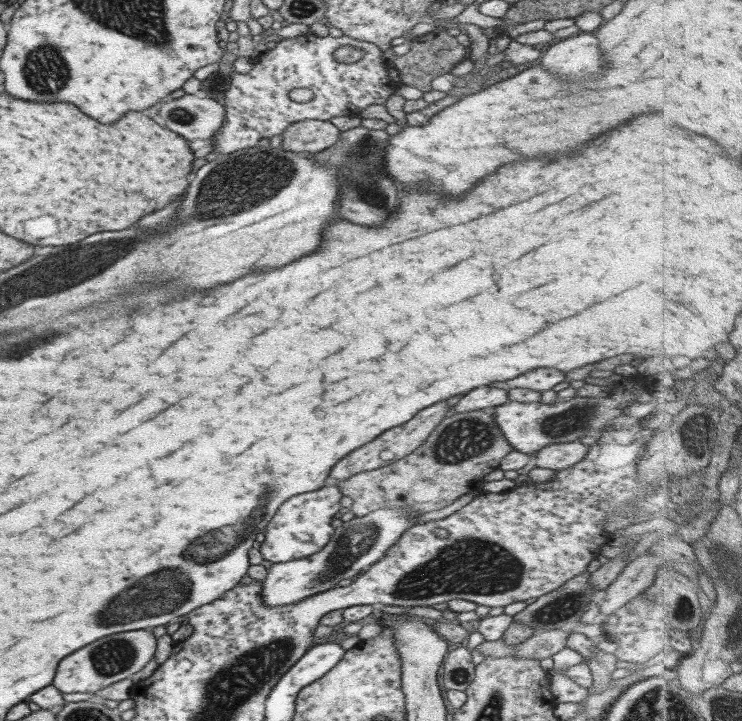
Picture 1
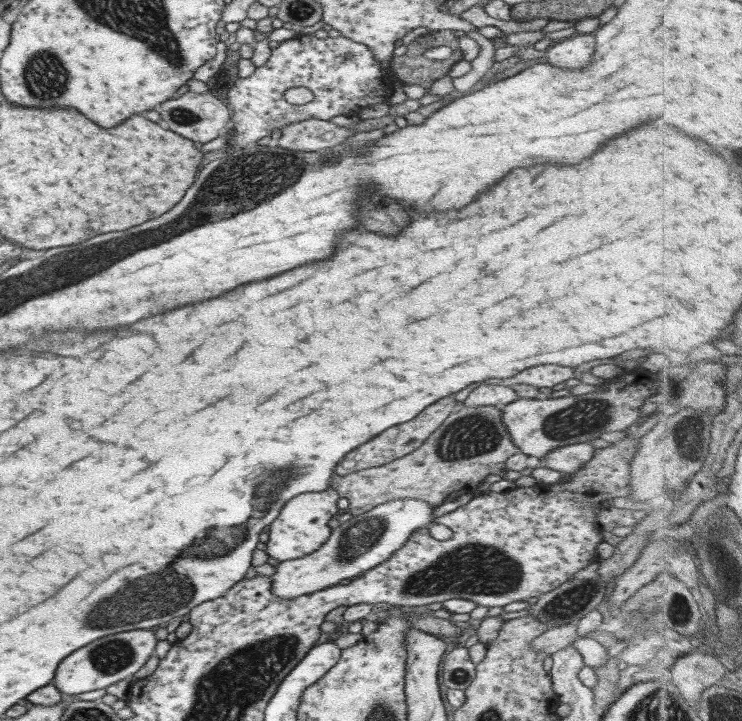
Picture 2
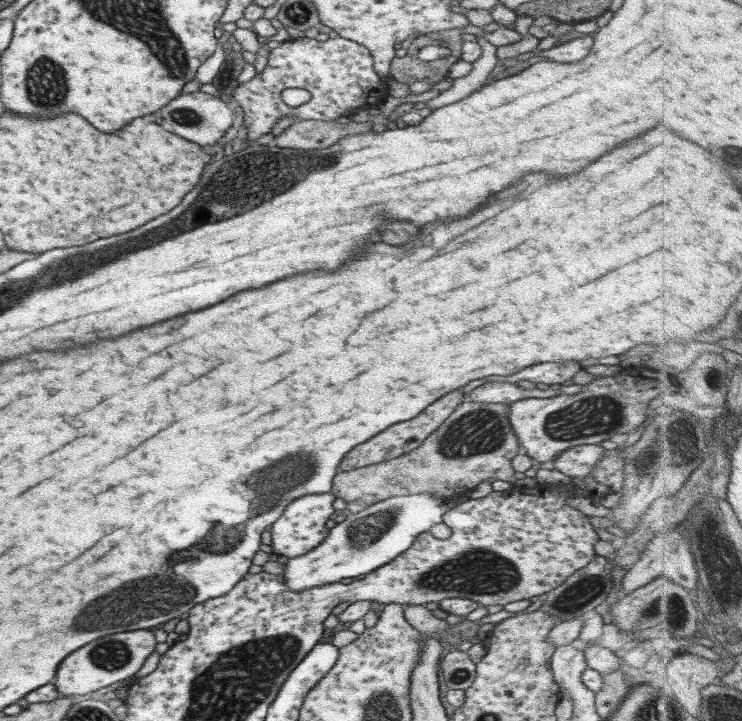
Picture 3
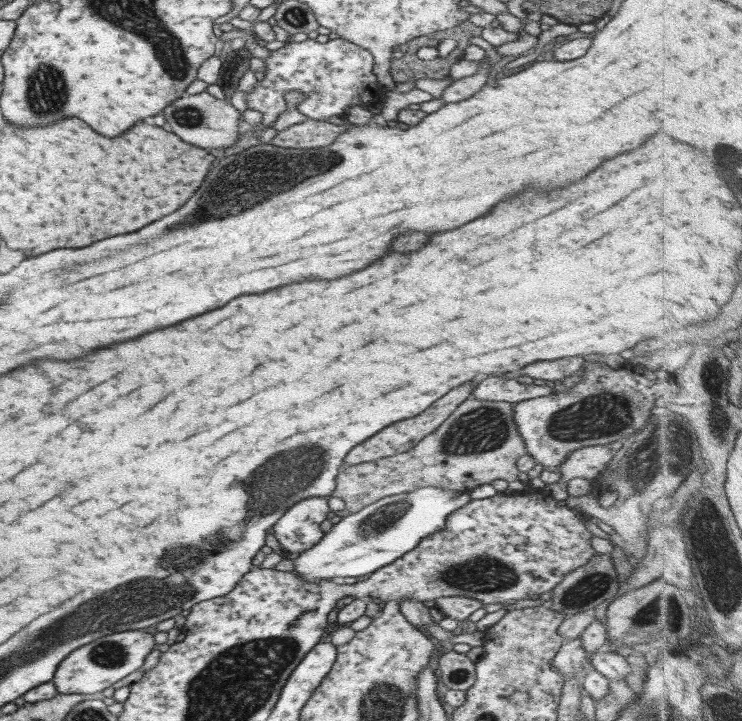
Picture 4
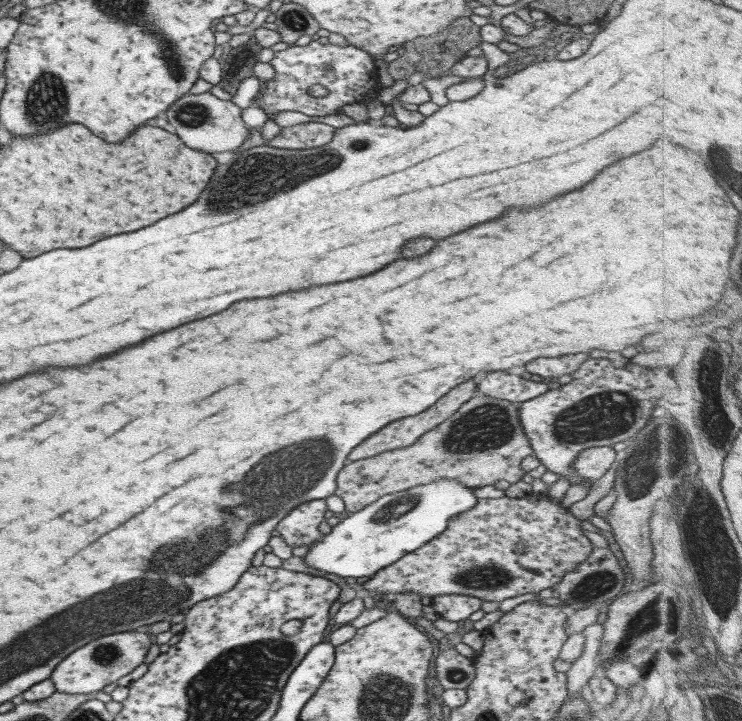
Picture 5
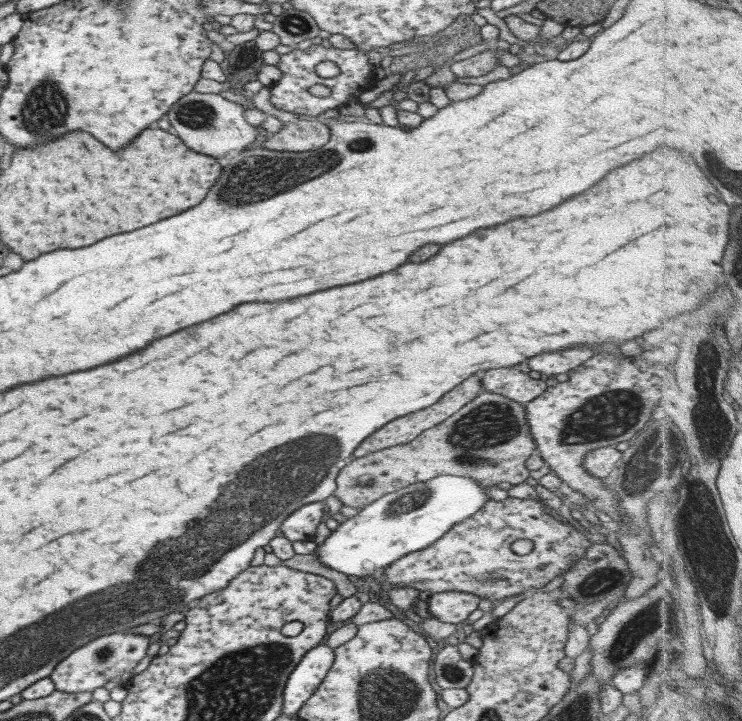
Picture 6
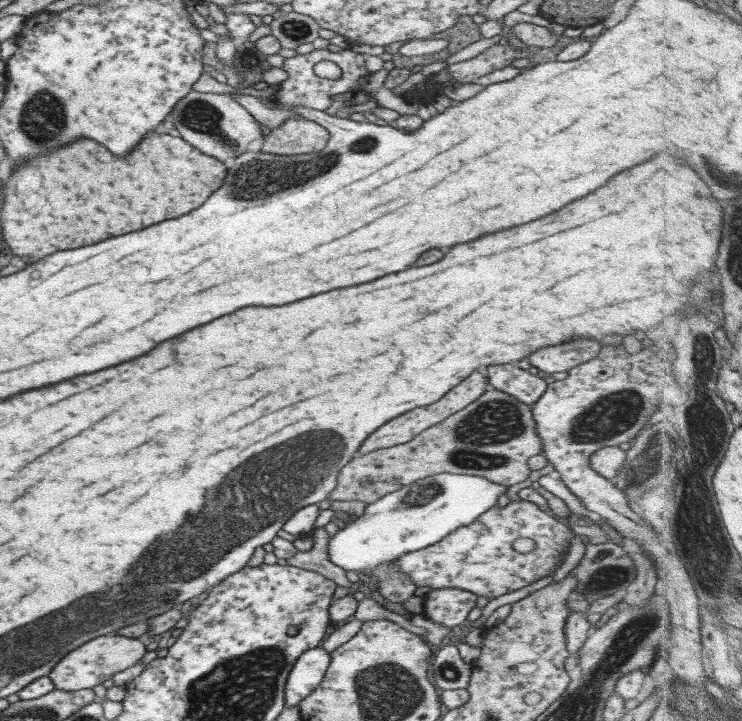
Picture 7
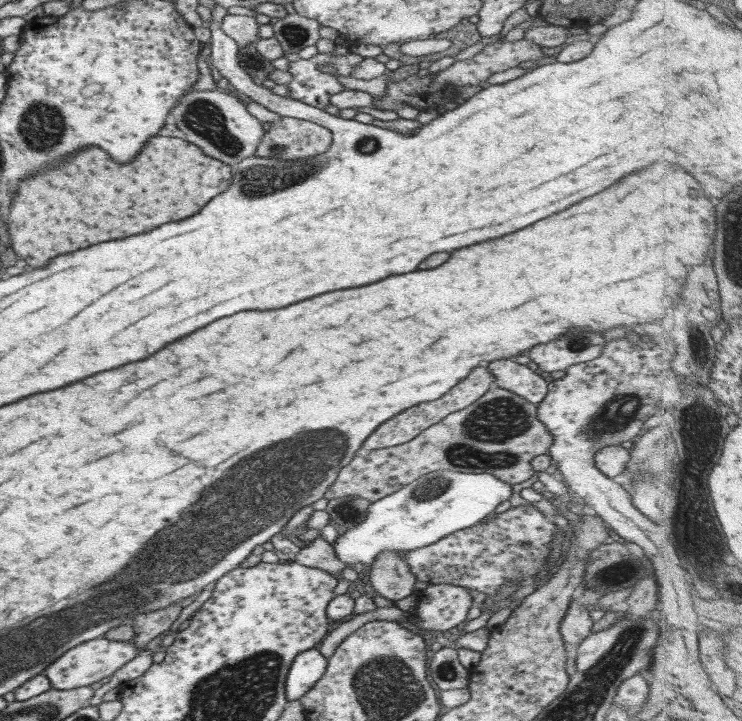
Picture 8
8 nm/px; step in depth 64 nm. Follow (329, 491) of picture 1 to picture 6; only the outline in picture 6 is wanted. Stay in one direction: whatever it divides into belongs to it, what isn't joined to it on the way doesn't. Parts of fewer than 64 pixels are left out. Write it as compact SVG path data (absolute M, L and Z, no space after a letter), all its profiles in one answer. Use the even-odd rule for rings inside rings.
M321 501L304 504L284 518L278 529L289 543L313 540L323 514Z

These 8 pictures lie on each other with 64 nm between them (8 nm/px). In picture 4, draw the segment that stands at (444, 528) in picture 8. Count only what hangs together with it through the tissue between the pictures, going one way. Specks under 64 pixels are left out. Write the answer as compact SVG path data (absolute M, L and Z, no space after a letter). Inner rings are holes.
M425 486L413 492L387 495L357 512L350 513L332 524L318 544L300 552L292 560L292 572L306 580L338 580L367 576L378 568L393 562L409 552L427 536L439 532L446 516L467 504L471 499L468 491L458 492L450 488Z

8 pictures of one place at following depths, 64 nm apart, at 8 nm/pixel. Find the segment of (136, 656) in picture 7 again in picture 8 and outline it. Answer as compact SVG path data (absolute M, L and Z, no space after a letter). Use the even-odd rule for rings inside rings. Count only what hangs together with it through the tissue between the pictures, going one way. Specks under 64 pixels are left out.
M101 636L76 644L61 654L59 658L53 660L51 664L48 664L42 674L47 677L51 688L55 690L71 690L72 688L89 686L101 678L110 678L115 670L119 670L123 664L135 658L138 651L138 648L131 641L108 640Z

